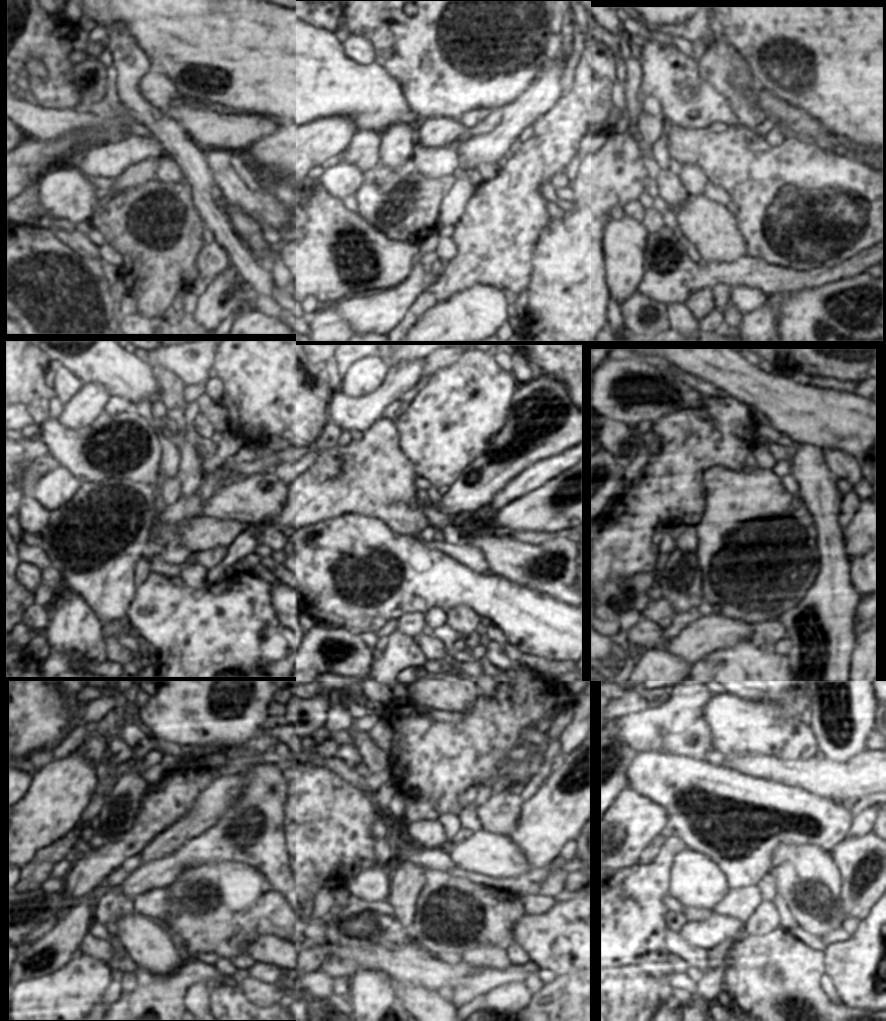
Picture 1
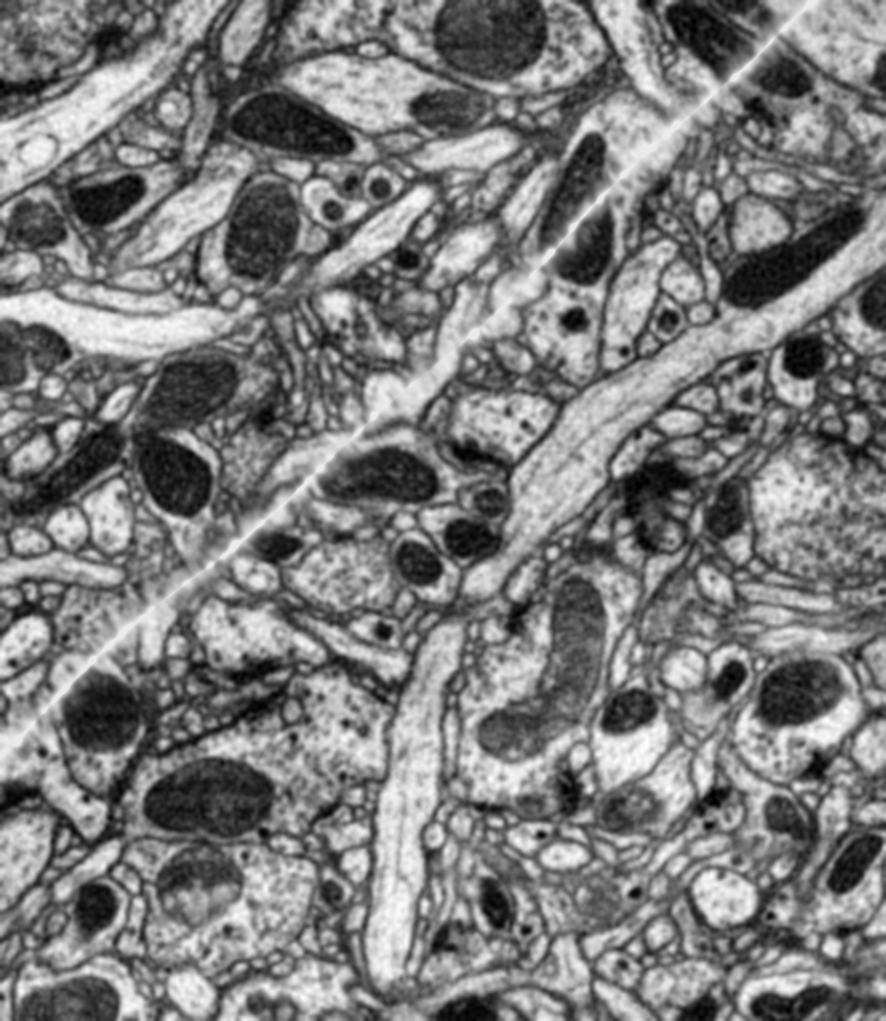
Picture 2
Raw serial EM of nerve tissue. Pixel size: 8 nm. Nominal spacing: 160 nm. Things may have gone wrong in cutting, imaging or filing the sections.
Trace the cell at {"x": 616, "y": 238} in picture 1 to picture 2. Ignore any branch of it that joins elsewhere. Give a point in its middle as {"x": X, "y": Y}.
{"x": 637, "y": 286}

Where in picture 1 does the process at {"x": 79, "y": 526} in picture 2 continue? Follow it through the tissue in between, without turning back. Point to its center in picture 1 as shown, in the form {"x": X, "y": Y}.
{"x": 58, "y": 488}

